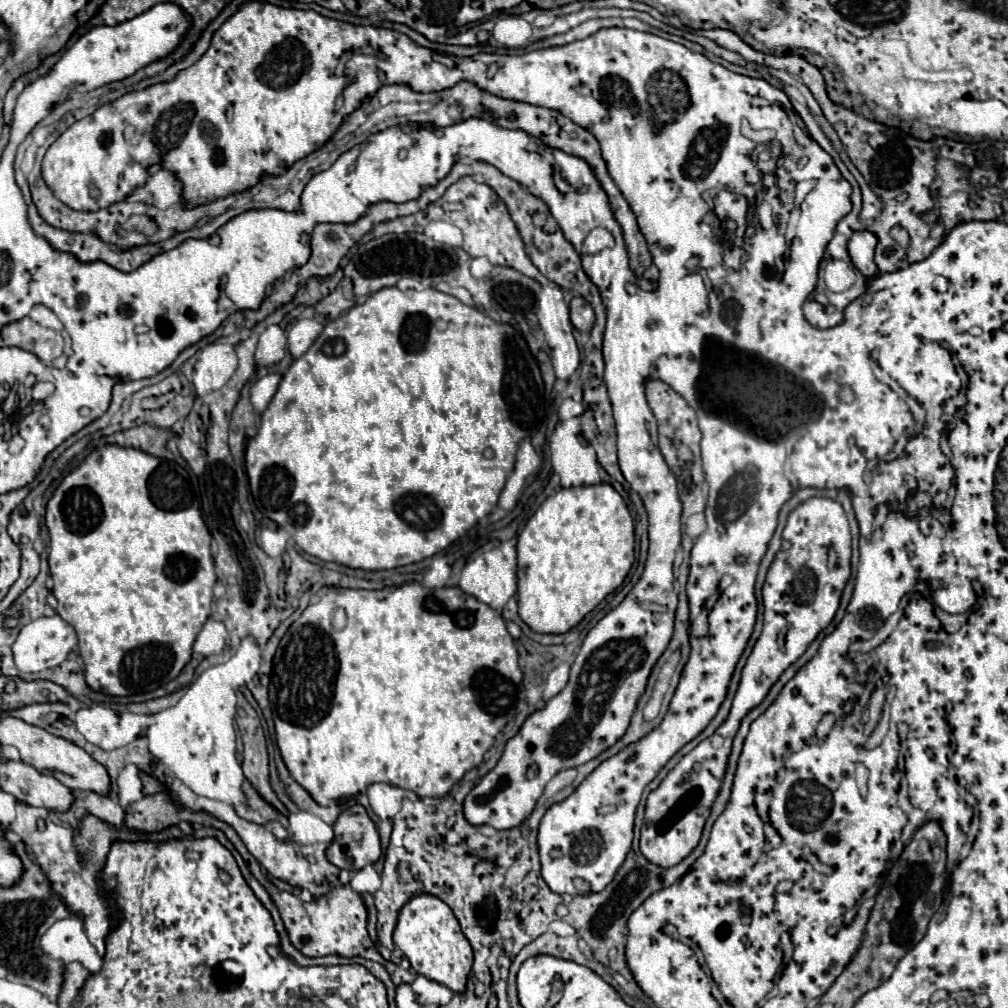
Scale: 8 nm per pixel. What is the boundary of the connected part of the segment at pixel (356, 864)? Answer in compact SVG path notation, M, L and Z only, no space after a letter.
M356 804L340 814L334 824L334 844L328 846L330 862L344 870L362 870L382 856L380 836L364 806Z

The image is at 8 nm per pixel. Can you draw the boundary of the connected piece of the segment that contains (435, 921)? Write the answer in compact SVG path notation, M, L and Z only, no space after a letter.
M422 894L412 898L400 912L398 926L394 930L394 944L410 960L410 966L418 974L448 986L452 992L462 994L466 990L466 980L472 970L474 950L468 938L462 934L454 912L440 898L432 894Z

